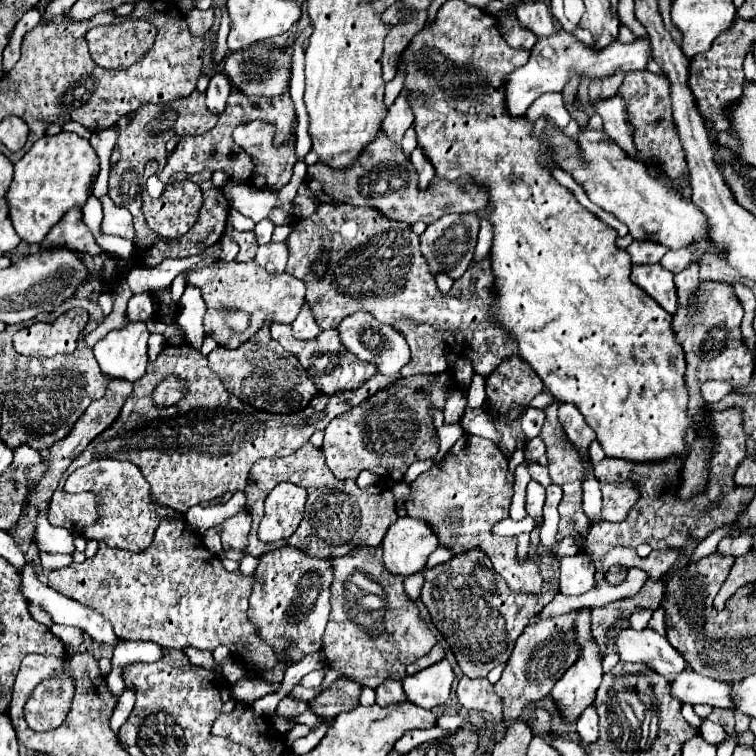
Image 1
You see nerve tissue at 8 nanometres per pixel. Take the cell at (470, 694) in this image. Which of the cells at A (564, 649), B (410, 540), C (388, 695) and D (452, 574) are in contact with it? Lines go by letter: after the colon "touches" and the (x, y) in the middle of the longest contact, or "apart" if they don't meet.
A: touches (500, 701)
B: apart
C: apart
D: touches (475, 678)

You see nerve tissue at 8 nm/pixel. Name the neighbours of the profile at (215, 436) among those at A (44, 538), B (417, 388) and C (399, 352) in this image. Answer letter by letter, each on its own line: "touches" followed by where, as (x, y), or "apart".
A: touches (58, 527)
B: touches (384, 388)
C: touches (408, 348)

